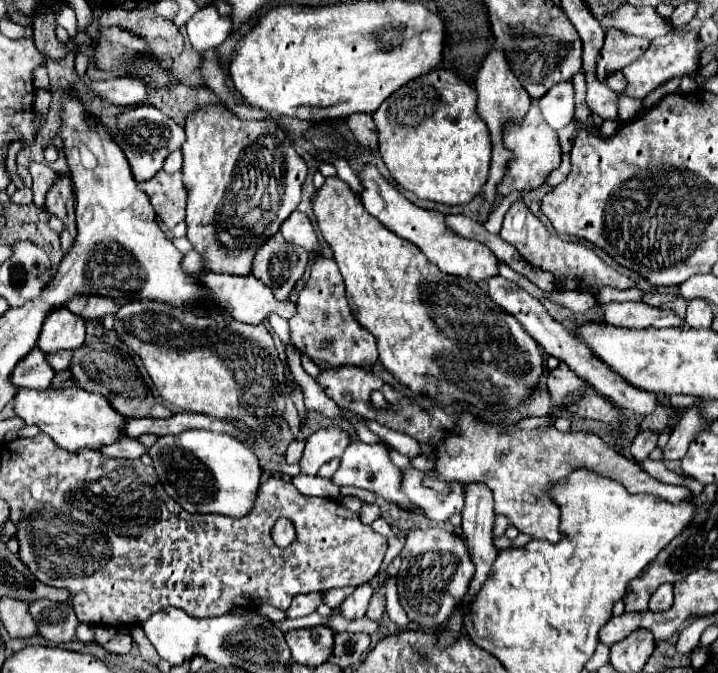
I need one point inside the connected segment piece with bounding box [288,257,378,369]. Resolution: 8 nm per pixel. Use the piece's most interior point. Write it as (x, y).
(324, 327)

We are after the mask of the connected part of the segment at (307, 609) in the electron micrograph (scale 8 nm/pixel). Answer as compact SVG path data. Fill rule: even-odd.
M306 593L306 595L298 595L290 609L286 611L286 617L294 619L294 617L304 617L316 611L316 607L322 603L322 593Z

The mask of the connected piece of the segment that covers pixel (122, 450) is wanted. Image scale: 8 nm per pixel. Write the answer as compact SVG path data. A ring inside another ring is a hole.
M122 437L112 445L100 447L100 453L104 453L106 457L124 457L124 459L138 459L146 451L148 449L144 445L140 445L136 439L130 437Z

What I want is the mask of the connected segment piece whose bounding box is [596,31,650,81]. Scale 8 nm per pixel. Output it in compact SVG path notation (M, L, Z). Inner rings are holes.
M606 31L606 41L596 61L598 81L604 81L610 73L620 71L624 65L638 59L648 49L648 45L650 41L644 37L620 35L620 31Z

